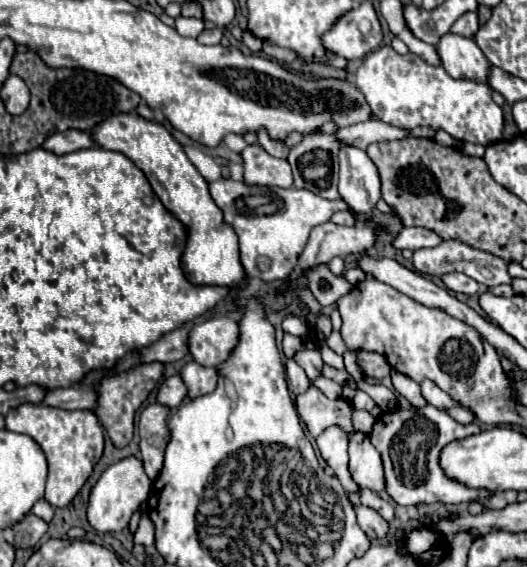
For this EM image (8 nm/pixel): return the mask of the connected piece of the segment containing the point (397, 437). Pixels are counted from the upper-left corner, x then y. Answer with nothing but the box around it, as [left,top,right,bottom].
[370,404,492,504]

